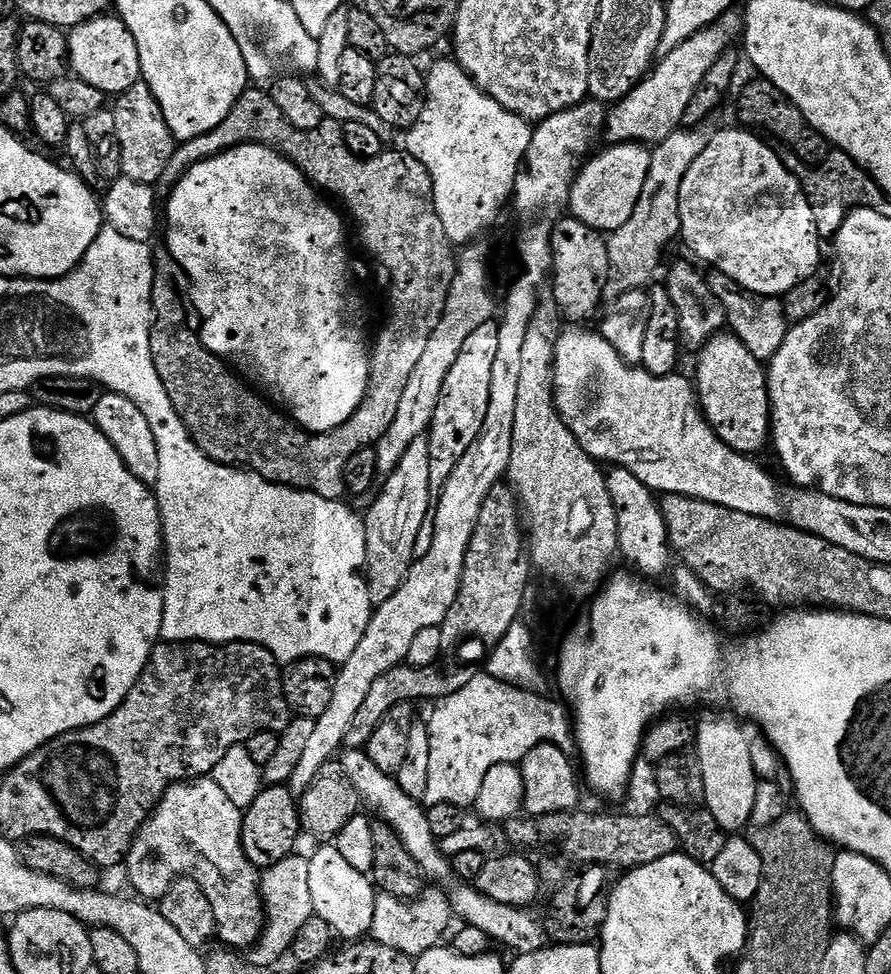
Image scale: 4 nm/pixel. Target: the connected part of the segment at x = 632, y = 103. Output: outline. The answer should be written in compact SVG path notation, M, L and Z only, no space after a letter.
M731 10L720 17L715 24L694 34L694 38L686 38L682 46L665 53L648 76L636 85L636 89L607 111L608 142L612 144L643 142L645 145L655 146L670 138L670 134L674 134L684 124L686 106L690 106L690 98L694 98L694 90L702 86L702 78L706 78L710 66L714 66L714 62L726 49L733 47L741 36L741 13Z

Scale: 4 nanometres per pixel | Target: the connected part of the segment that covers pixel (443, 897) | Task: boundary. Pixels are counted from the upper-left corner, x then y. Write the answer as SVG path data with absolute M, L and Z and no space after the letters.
M426 890L414 900L399 900L380 894L377 895L374 906L370 936L371 939L382 942L382 946L394 946L394 950L402 950L402 954L415 958L441 943L440 935L447 930L451 920L454 920L454 913L447 891Z

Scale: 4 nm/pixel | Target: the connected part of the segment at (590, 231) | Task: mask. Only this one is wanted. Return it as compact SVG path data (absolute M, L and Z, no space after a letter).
M567 219L551 225L554 284L556 280L554 303L565 321L588 322L584 320L595 314L600 299L605 299L608 290L608 245L601 233L581 220Z

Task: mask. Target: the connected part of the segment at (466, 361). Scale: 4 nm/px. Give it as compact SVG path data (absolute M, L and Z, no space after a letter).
M495 319L482 322L470 338L466 338L466 346L458 354L458 362L450 366L450 374L442 386L440 401L434 410L432 427L426 433L430 446L430 490L439 494L446 486L450 474L454 474L454 466L462 462L462 454L470 450L472 443L482 430L482 422L486 418L486 406L490 406L490 374L494 371L494 358L498 358L499 323Z

